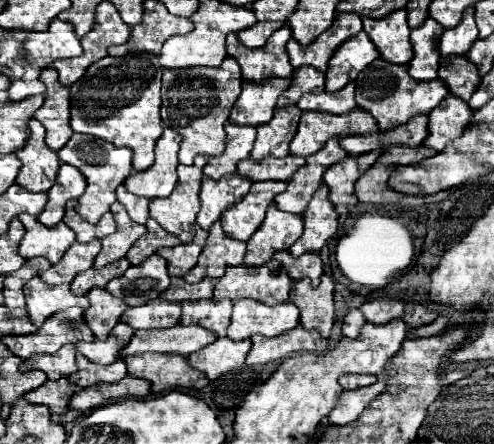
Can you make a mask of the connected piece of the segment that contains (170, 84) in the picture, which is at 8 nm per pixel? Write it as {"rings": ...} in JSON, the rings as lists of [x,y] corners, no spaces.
{"rings":[[[226,58],[218,68],[186,68],[164,70],[162,76],[162,122],[168,128],[178,130],[182,136],[178,160],[190,164],[196,156],[214,158],[224,150],[224,124],[230,108],[234,106],[242,88],[240,66],[234,58]]]}

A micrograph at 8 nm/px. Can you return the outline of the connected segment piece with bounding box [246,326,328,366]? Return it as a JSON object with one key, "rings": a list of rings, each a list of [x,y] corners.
{"rings":[[[300,326],[286,334],[280,334],[276,338],[266,338],[266,336],[256,334],[250,340],[252,340],[252,348],[246,356],[246,364],[250,364],[250,366],[288,358],[298,352],[322,354],[322,352],[326,352],[326,346],[328,346],[326,338],[322,338],[318,332],[306,332]]]}

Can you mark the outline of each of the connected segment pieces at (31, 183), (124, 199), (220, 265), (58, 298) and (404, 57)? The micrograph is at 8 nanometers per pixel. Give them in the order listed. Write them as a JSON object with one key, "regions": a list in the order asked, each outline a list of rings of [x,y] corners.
{"regions":[[[[30,120],[30,138],[22,150],[16,150],[22,168],[16,176],[16,184],[30,192],[48,192],[56,180],[58,156],[44,144],[44,126],[38,120]]],[[[122,184],[116,188],[116,198],[120,204],[124,204],[128,216],[138,222],[138,224],[146,224],[148,220],[148,200],[130,194]]],[[[214,222],[206,246],[202,248],[200,262],[192,270],[188,270],[182,278],[184,282],[190,284],[196,284],[204,278],[222,278],[226,266],[244,264],[244,254],[246,254],[246,244],[226,238],[220,222]]],[[[38,276],[26,282],[24,296],[26,296],[26,310],[30,314],[30,322],[34,322],[36,328],[40,328],[40,324],[58,310],[66,310],[70,306],[80,306],[80,308],[90,306],[88,298],[74,296],[68,284],[46,286],[46,282],[42,282]]],[[[396,10],[388,18],[364,18],[364,32],[374,42],[380,58],[390,64],[408,64],[412,58],[410,28],[406,22],[406,10]]]]}

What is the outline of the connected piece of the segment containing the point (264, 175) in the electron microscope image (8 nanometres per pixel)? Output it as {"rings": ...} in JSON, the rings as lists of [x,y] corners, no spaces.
{"rings":[[[286,156],[286,158],[264,158],[262,162],[254,160],[242,160],[238,162],[238,174],[244,178],[252,178],[252,182],[262,182],[262,180],[290,180],[292,174],[304,166],[304,158],[296,156]]]}

